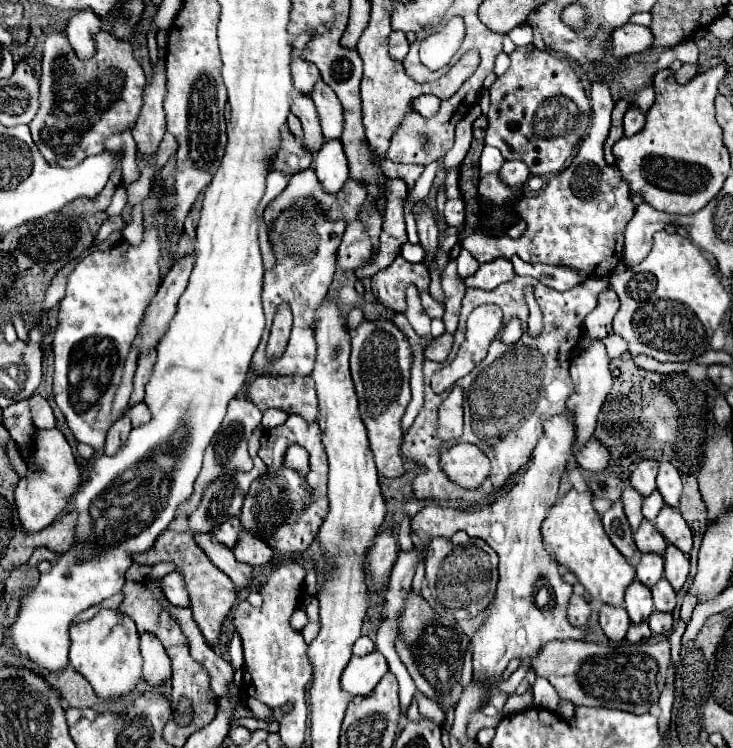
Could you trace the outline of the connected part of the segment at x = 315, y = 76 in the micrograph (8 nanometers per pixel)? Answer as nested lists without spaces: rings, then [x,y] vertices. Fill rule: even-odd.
[[[292,57],[290,69],[292,69],[294,87],[296,87],[298,91],[310,95],[314,83],[320,79],[320,71],[316,69],[316,65],[312,65],[310,61],[304,61],[302,57]]]

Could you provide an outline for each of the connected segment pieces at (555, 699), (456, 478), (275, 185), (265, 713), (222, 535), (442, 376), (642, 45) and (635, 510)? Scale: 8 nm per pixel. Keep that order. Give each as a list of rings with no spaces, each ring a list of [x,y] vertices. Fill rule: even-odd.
[[[537,677],[533,686],[534,698],[536,700],[544,701],[534,701],[534,705],[539,708],[545,708],[550,711],[555,711],[560,698],[554,687],[550,682],[543,677]]]
[[[472,443],[440,449],[440,463],[446,475],[460,487],[478,487],[490,473],[488,457]]]
[[[270,171],[268,179],[266,179],[266,193],[258,205],[258,217],[262,217],[264,209],[286,189],[286,185],[288,185],[288,179],[284,175],[280,175],[280,171]]]
[[[248,699],[248,707],[250,707],[250,711],[252,711],[252,715],[256,717],[256,719],[266,719],[266,721],[270,721],[272,719],[272,709],[268,707],[268,705],[262,705],[260,701],[256,701],[256,699]]]
[[[228,517],[228,521],[224,521],[224,525],[216,527],[212,531],[212,537],[220,543],[224,543],[226,547],[234,547],[236,539],[240,533],[240,519],[238,517]]]
[[[498,305],[476,307],[466,321],[466,339],[460,345],[456,357],[432,375],[432,389],[442,393],[450,389],[458,379],[468,375],[488,353],[490,341],[502,327],[502,311]]]
[[[628,23],[612,31],[612,41],[614,41],[614,53],[618,57],[628,57],[650,49],[654,43],[654,35],[652,35],[652,29],[644,25]]]
[[[626,487],[622,493],[622,503],[624,503],[624,513],[630,521],[632,531],[636,531],[642,521],[642,495],[636,493],[636,489]]]

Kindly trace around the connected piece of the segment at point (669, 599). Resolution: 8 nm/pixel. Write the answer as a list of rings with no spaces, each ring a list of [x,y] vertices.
[[[660,579],[652,587],[652,597],[654,597],[654,607],[658,611],[668,611],[668,613],[674,611],[674,607],[676,607],[676,591],[672,589],[672,585],[668,585],[666,579]]]

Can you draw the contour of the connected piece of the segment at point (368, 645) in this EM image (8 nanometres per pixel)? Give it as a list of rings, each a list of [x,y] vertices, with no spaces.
[[[362,635],[356,643],[354,643],[354,655],[366,655],[366,653],[372,653],[374,651],[374,643],[370,637]]]

